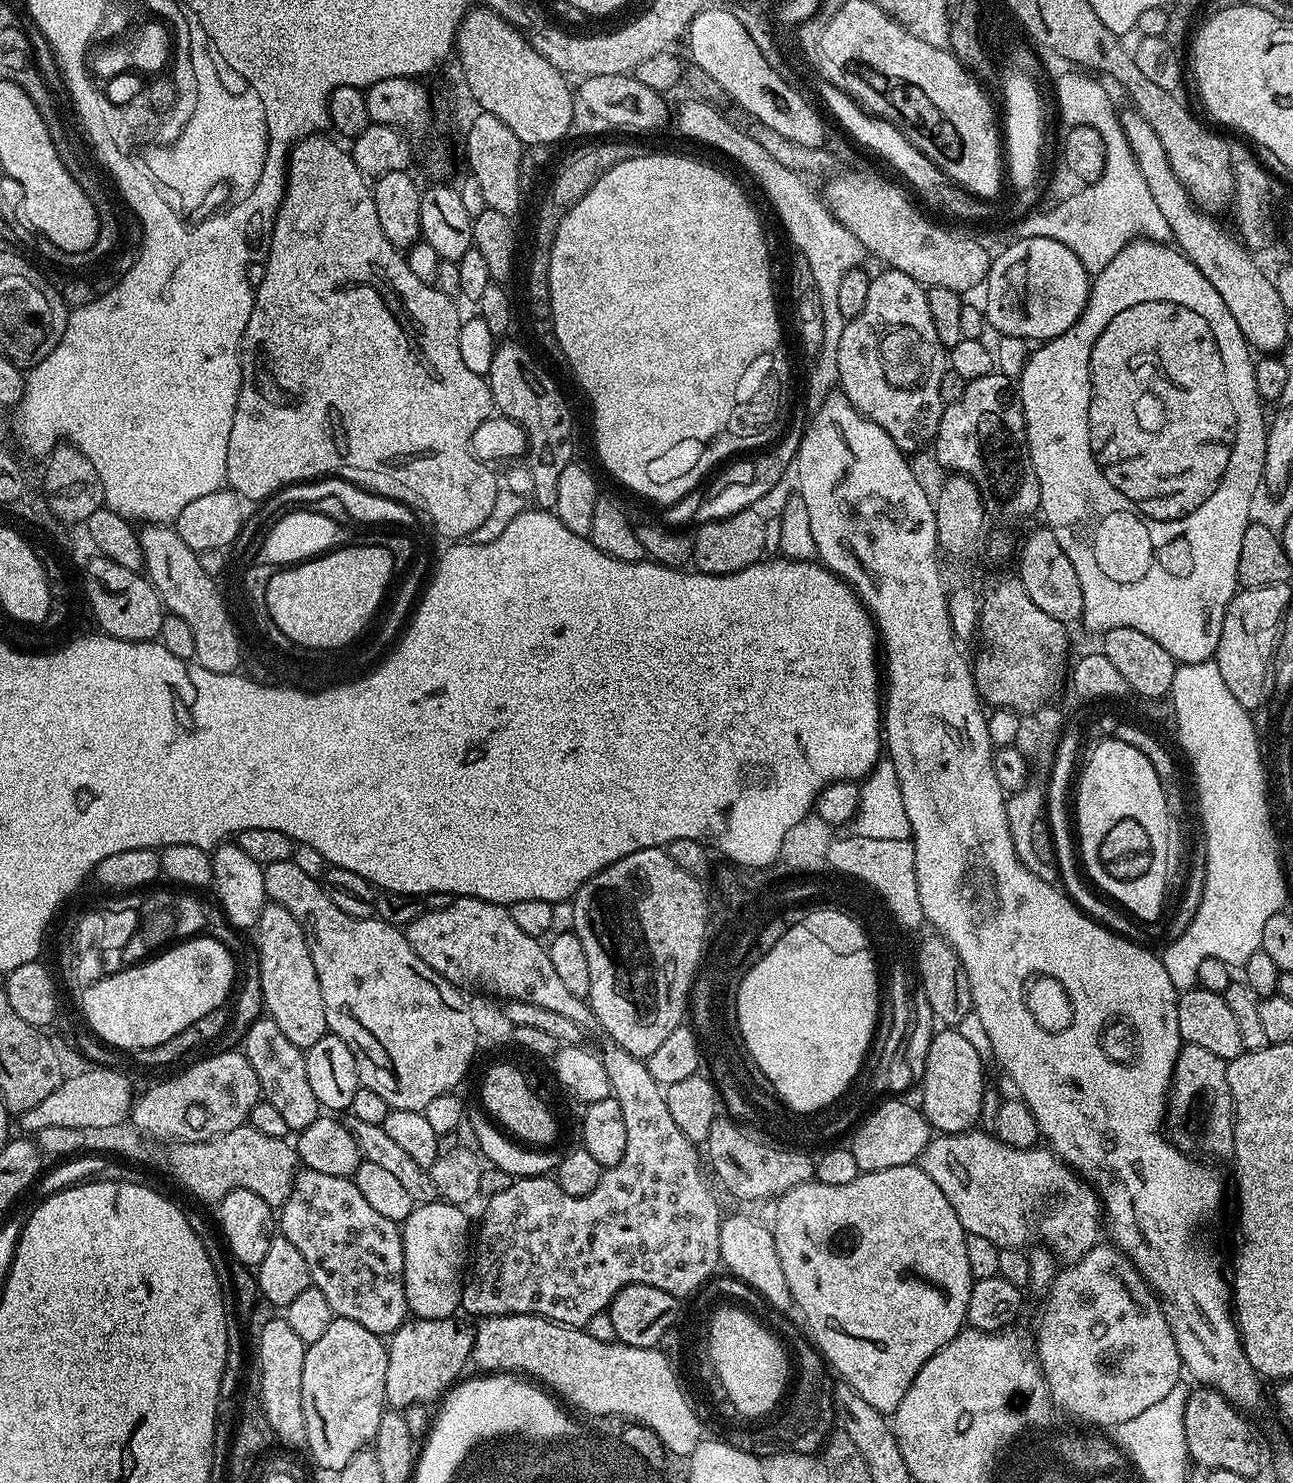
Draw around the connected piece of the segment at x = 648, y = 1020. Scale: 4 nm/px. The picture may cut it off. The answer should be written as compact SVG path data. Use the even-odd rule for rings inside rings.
M643 848L610 866L606 866L598 874L594 874L576 891L575 897L571 901L574 908L572 931L582 942L582 946L586 950L586 962L590 966L590 994L586 998L590 1005L590 1012L595 1023L597 1025L600 1023L604 1027L605 1034L612 1039L609 1041L615 1047L626 1050L635 1056L647 1058L650 1054L654 1054L654 1050L658 1050L659 1044L673 1030L685 1023L686 1013L690 1008L690 993L698 975L698 969L701 967L702 959L700 956L709 929L710 903L708 904L708 896L700 884L703 883L697 877L686 874L686 870L681 870L674 863L674 858L670 858L664 848Z

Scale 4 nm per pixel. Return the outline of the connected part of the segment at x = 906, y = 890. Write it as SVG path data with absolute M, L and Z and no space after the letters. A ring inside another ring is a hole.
M855 834L848 835L844 840L831 839L830 858L826 866L835 862L847 872L855 872L856 876L864 878L866 884L876 886L884 898L888 900L890 912L900 924L916 926L918 914L922 914L921 903L918 902L916 871L914 870L914 850L911 839L880 839L862 838Z

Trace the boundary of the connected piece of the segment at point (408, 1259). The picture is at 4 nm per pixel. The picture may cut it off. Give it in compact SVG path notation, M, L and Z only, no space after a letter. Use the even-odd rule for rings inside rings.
M433 1202L431 1204L416 1204L408 1217L402 1221L400 1228L400 1237L402 1238L402 1254L404 1255L404 1293L408 1303L408 1311L417 1320L447 1320L457 1315L460 1308L460 1289L462 1287L462 1272L460 1276L460 1267L465 1267L466 1252L464 1256L464 1243L469 1243L470 1228L468 1232L468 1220L464 1217L465 1209L458 1204L449 1204L447 1202Z

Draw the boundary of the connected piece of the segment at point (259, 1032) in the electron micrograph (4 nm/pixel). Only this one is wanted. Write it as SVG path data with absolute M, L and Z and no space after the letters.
M271 1018L256 1020L244 1036L242 1051L250 1066L254 1066L254 1074L258 1074L263 1099L277 1108L278 1115L286 1121L289 1133L299 1134L322 1115L322 1105L318 1098L314 1098L310 1078L306 1078L305 1053L294 1046L294 1042L290 1042L282 1030L278 1030L278 1022Z

